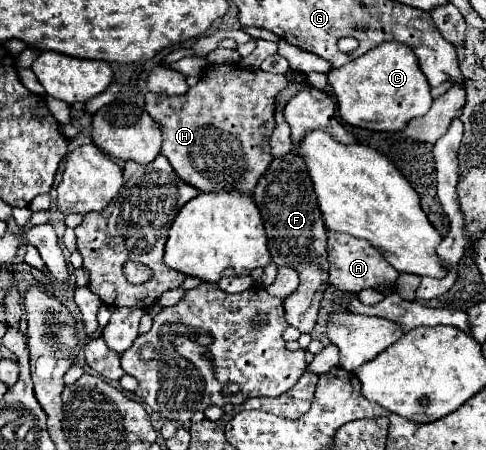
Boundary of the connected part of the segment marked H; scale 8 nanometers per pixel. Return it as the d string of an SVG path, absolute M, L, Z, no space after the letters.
M214 65L208 69L208 79L200 79L198 85L188 89L186 95L162 95L146 93L146 111L158 123L164 135L162 155L168 157L170 165L178 177L198 191L218 191L218 189L240 189L252 193L258 179L272 161L270 155L270 135L274 131L274 99L286 87L284 75L266 73L262 69L250 71L238 65Z

